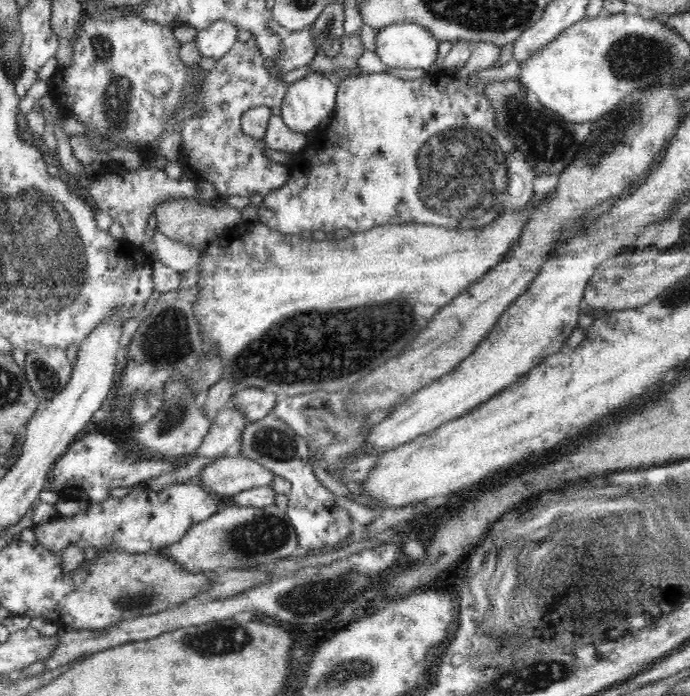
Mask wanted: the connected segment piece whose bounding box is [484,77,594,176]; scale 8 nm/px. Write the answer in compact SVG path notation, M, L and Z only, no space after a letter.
M512 77L503 81L494 79L490 81L484 93L488 95L490 103L496 109L496 120L500 124L498 127L506 126L506 132L517 143L518 149L528 157L536 176L544 174L558 176L574 160L578 149L588 140L594 128L590 122L582 124L566 122L553 110L538 104L538 99L520 85L518 78Z

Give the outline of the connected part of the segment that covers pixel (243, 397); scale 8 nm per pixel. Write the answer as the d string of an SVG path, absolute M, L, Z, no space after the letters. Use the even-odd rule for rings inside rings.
M244 387L236 390L229 407L240 411L249 422L262 420L266 415L272 415L278 398L273 393L254 387Z

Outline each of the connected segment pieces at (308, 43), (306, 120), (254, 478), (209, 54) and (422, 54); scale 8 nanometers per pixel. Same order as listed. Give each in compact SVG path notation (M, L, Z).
M312 25L292 32L280 44L280 54L275 65L280 65L284 74L306 66L316 54L316 43L312 37Z
M310 73L293 82L281 104L283 121L292 132L310 133L335 106L337 83L329 76Z
M235 452L206 464L199 475L200 486L217 498L231 497L259 486L270 486L275 476L262 464Z
M222 19L199 30L194 40L203 57L219 59L238 44L236 32L238 29L232 23Z
M395 22L375 31L375 53L386 66L428 70L437 60L439 41L423 26Z

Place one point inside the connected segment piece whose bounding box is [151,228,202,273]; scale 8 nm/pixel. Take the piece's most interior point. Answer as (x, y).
(176, 255)

